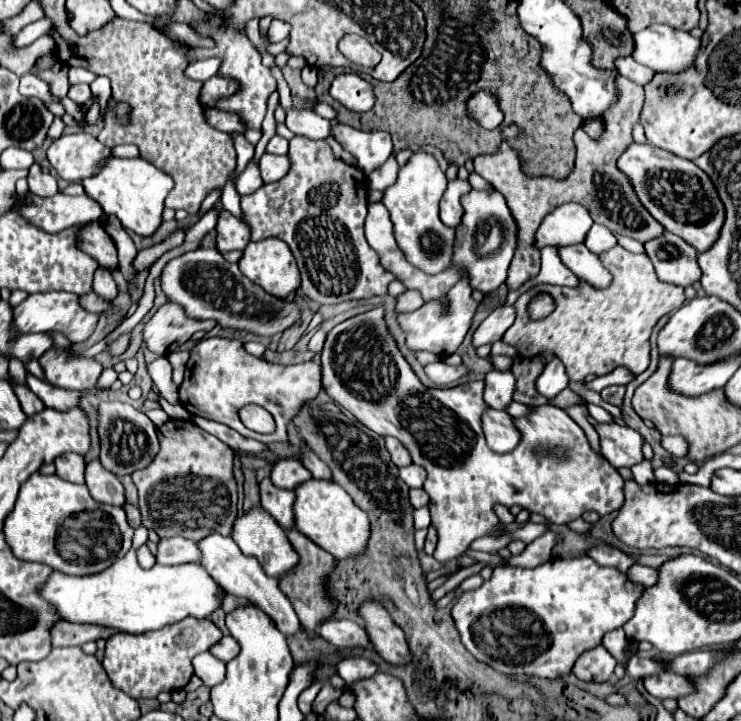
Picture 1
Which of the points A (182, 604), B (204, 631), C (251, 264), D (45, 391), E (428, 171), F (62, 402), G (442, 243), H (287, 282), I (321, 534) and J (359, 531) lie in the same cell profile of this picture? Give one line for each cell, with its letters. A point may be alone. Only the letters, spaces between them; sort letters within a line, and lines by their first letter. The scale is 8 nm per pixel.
A
B
C H
D F
E G
I J

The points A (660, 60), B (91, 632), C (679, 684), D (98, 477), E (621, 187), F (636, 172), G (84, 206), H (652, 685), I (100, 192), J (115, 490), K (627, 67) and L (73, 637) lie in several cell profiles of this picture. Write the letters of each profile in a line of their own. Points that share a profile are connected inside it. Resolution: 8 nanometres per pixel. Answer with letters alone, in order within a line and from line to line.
A
B L
C H
D J
E
F
G
I
K

